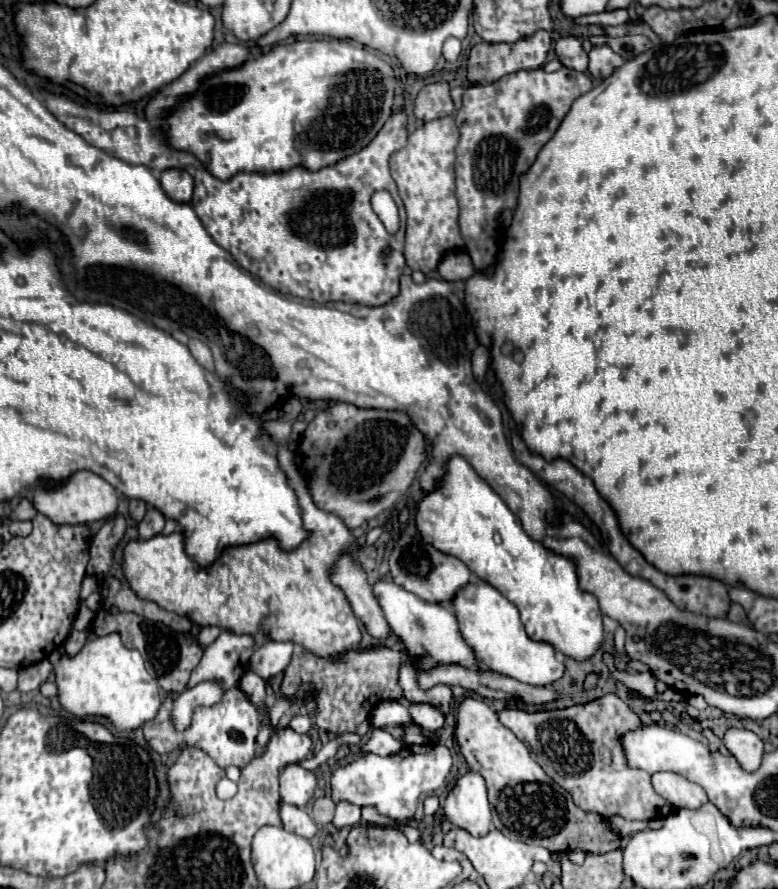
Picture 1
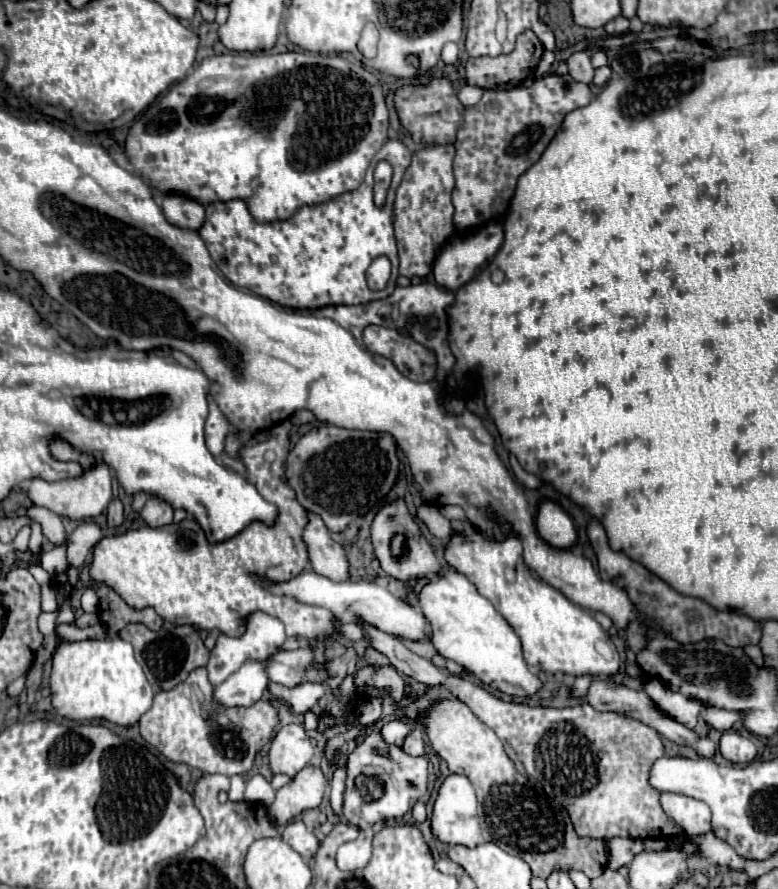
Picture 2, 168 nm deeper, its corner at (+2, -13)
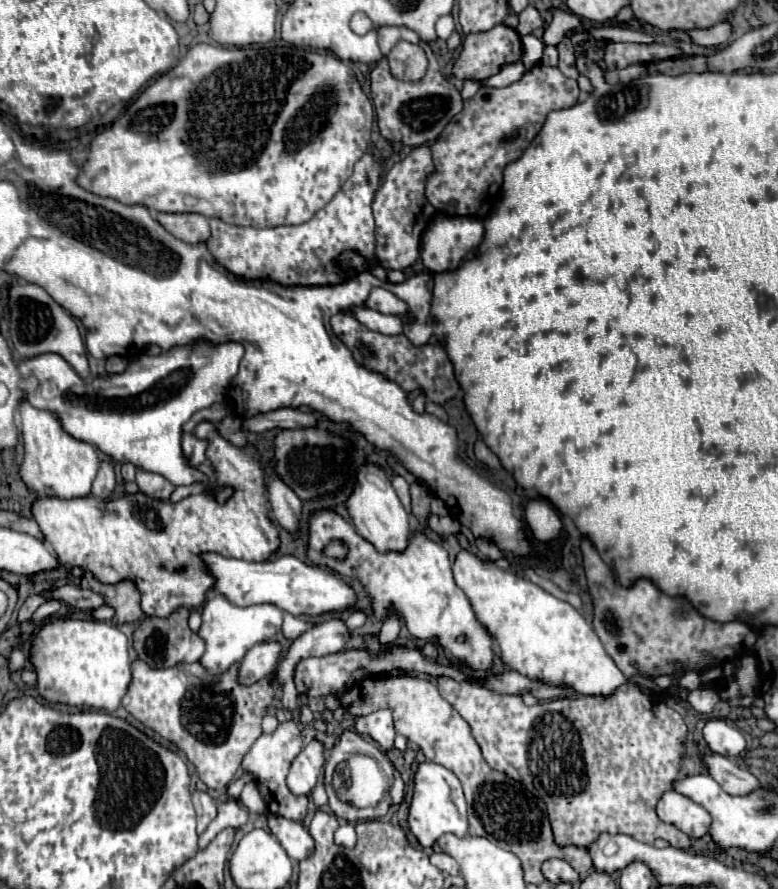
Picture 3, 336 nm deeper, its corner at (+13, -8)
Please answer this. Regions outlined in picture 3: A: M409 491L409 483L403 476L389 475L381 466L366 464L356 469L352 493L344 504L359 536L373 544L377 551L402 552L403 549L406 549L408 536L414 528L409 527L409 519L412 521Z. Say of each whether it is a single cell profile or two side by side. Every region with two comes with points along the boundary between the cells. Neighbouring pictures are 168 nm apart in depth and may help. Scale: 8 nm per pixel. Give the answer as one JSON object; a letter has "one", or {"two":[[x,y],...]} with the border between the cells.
{"A":{"two":[[391,475],[389,477],[391,486],[403,508],[410,515]]}}

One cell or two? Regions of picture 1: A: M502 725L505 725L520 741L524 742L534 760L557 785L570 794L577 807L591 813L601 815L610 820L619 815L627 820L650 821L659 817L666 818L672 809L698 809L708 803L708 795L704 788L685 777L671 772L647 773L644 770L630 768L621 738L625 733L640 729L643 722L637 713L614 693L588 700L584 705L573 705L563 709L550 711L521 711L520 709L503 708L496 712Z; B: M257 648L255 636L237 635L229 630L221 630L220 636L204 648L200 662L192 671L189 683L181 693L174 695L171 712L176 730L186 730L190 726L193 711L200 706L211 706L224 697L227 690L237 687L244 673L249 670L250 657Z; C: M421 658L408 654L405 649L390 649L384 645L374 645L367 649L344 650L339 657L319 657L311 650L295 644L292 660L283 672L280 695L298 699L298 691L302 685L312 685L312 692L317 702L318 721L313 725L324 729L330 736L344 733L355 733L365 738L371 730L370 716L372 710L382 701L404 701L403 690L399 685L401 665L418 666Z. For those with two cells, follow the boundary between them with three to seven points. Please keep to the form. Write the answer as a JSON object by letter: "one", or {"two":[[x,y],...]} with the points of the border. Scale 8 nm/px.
{"A":{"two":[[651,776],[650,782],[652,787],[672,808]]},"B":{"two":[[186,686],[192,686],[201,680],[212,679],[219,680],[226,690]]},"C":"one"}

